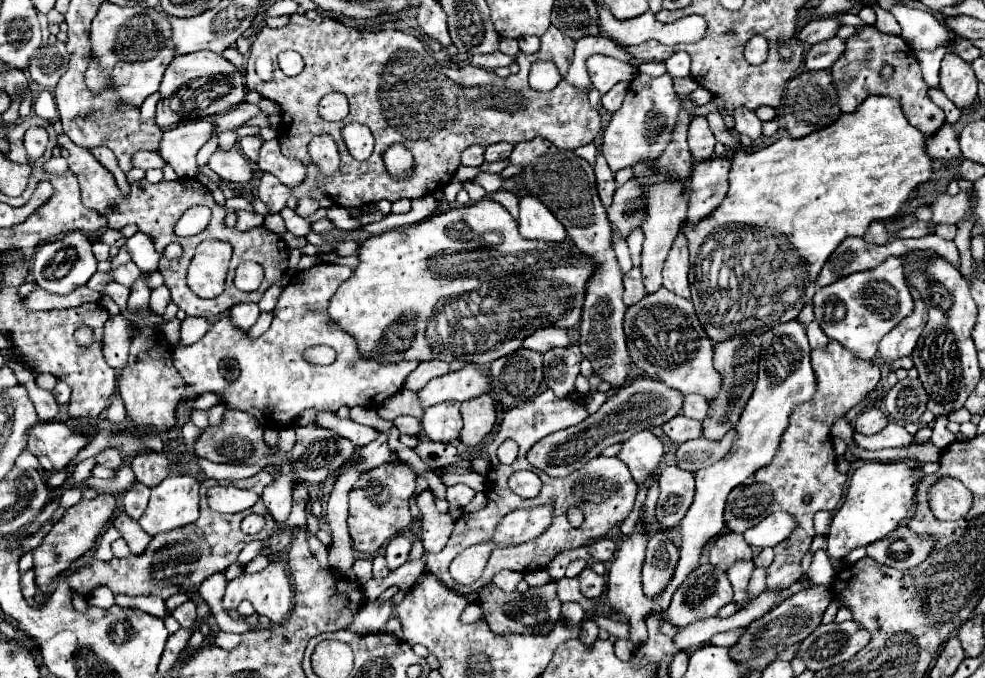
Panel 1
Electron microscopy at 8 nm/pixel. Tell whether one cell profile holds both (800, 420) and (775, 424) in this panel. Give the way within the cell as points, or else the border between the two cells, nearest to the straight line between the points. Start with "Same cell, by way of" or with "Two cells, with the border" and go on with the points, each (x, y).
Two cells, with the border (777, 452), (783, 433), (789, 426), (789, 417), (793, 409), (801, 403), (806, 403), (813, 396)

